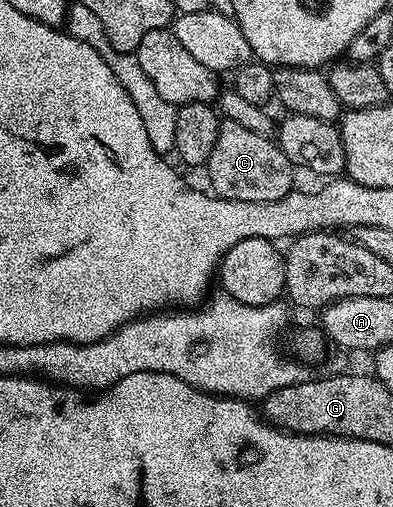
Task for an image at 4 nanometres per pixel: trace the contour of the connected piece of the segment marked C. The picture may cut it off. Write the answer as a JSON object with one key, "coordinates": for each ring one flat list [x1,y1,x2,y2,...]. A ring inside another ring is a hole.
{"coordinates":[[228,120,222,121,215,149,207,163,212,193,218,198,243,200,244,202,266,202,279,200,294,189,295,167,272,137,250,132,247,128]]}

